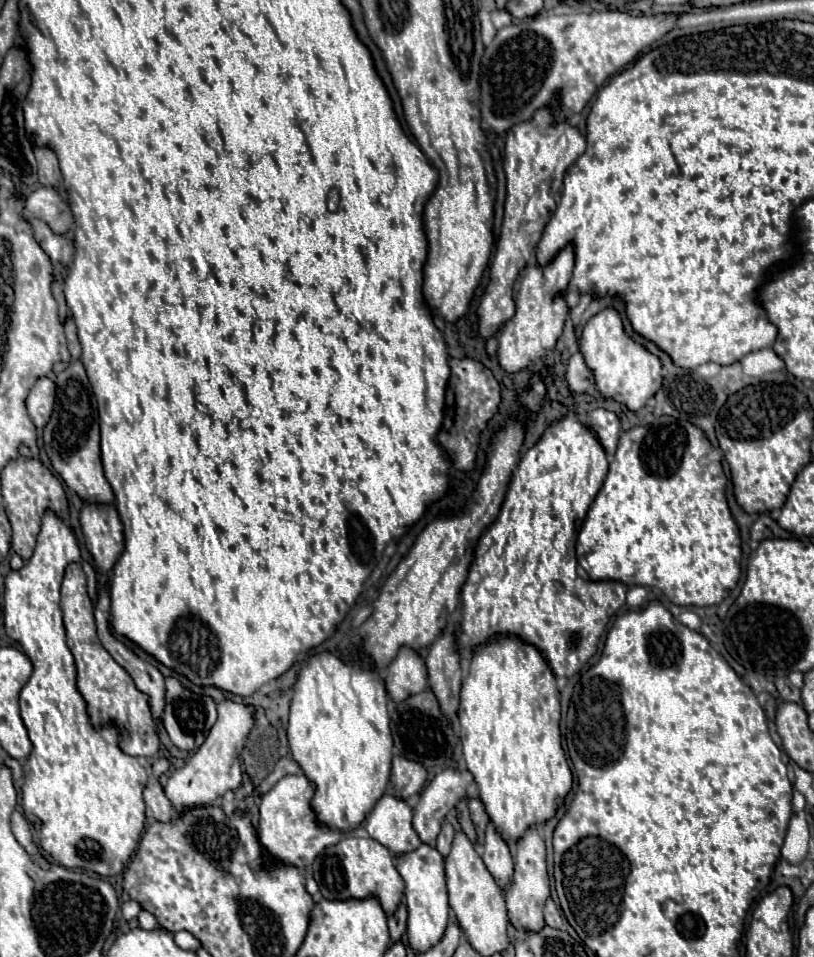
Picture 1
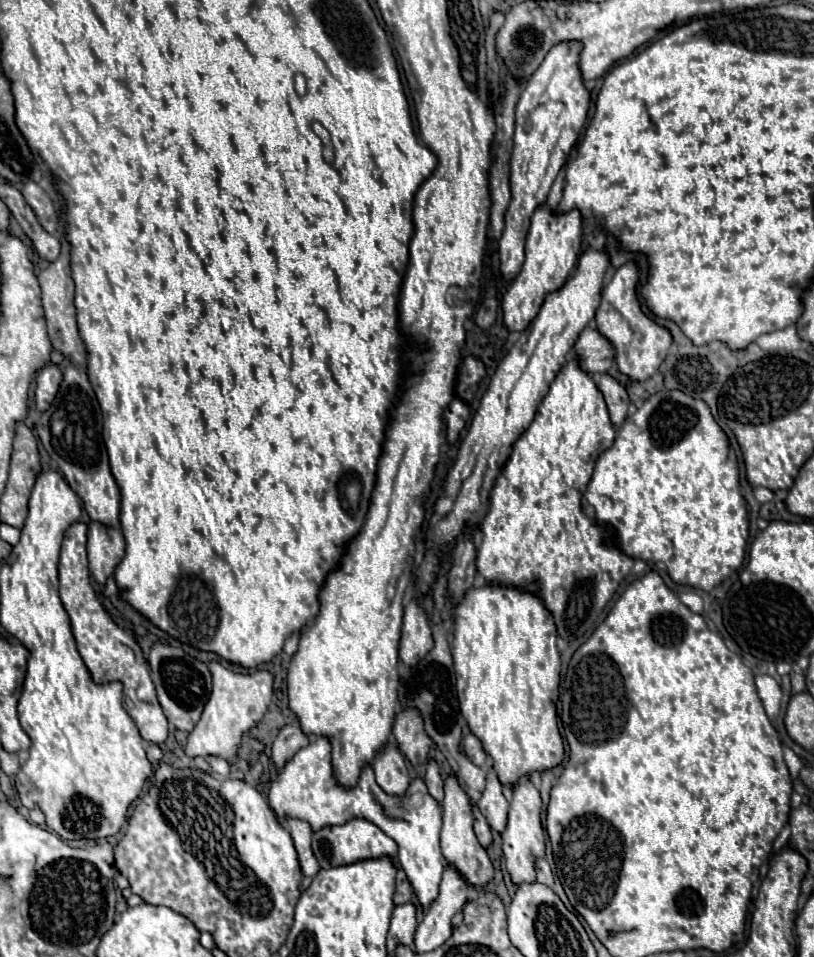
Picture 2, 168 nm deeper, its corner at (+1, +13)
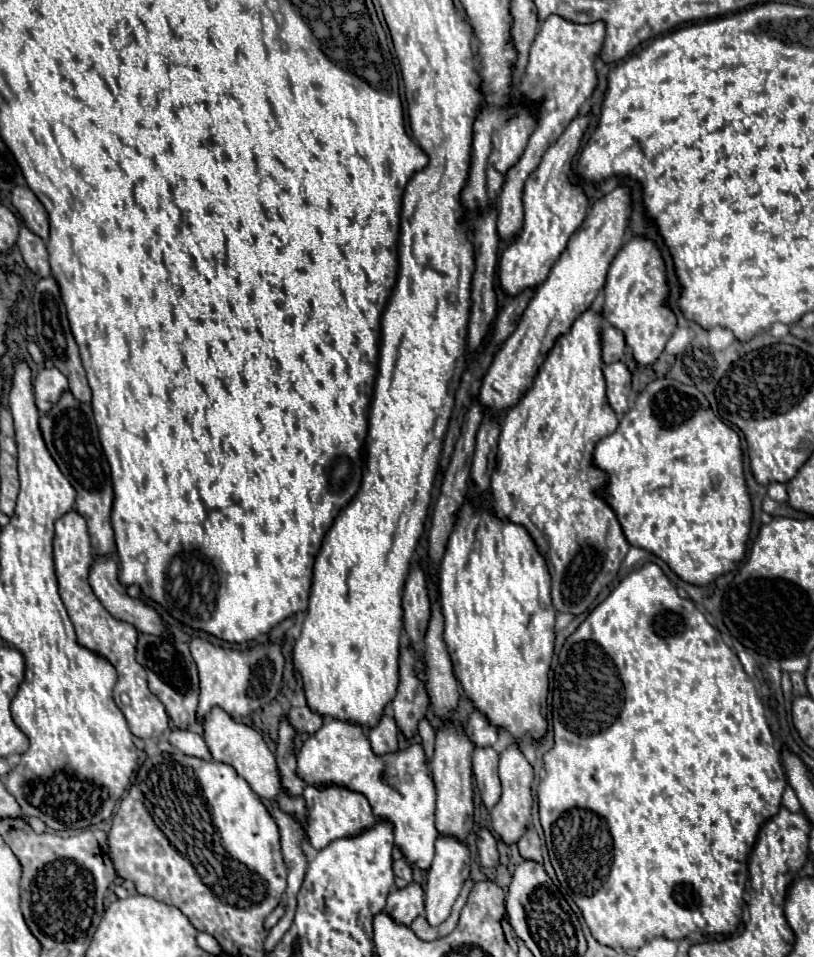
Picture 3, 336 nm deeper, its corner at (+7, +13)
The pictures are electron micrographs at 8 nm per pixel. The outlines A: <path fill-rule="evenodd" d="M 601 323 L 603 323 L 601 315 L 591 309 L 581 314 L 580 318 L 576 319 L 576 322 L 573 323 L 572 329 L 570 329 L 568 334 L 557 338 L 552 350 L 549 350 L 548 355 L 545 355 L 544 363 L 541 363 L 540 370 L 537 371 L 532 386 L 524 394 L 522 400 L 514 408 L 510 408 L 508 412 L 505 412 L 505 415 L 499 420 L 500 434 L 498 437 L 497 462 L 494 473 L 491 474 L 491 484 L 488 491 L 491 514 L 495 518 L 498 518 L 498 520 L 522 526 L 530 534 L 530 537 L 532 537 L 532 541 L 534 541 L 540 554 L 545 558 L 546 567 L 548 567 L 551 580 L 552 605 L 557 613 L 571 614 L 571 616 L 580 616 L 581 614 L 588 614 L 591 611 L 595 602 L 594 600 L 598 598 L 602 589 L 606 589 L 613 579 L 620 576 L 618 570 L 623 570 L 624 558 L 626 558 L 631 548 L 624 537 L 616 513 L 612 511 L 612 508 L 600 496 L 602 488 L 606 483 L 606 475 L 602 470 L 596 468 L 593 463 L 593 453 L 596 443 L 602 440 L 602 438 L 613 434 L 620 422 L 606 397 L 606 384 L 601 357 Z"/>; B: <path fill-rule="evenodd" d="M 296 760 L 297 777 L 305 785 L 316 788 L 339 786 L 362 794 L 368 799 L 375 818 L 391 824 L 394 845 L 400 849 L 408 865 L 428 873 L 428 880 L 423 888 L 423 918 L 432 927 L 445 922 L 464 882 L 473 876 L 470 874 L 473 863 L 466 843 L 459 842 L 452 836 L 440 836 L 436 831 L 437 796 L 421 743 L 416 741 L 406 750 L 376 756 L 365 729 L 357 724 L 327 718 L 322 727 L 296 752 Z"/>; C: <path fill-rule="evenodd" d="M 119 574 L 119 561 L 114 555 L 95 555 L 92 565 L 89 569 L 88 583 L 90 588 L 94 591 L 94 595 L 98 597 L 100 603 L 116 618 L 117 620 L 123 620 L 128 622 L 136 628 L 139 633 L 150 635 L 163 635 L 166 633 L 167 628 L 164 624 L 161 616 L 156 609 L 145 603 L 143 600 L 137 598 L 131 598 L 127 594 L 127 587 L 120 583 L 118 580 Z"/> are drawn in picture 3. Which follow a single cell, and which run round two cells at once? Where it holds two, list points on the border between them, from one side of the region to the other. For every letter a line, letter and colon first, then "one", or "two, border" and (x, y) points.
A: one
B: two, border (438, 834), (434, 843), (431, 864), (427, 871)
C: one

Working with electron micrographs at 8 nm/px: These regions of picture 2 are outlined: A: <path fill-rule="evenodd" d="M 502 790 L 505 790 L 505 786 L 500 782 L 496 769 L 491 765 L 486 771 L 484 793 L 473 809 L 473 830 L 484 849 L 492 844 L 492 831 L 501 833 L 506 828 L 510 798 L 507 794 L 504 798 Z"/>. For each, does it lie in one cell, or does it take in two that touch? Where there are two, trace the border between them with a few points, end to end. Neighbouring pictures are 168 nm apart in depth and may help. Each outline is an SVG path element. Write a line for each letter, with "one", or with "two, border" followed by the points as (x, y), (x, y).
A: two, border (474, 808), (485, 817), (493, 830)

